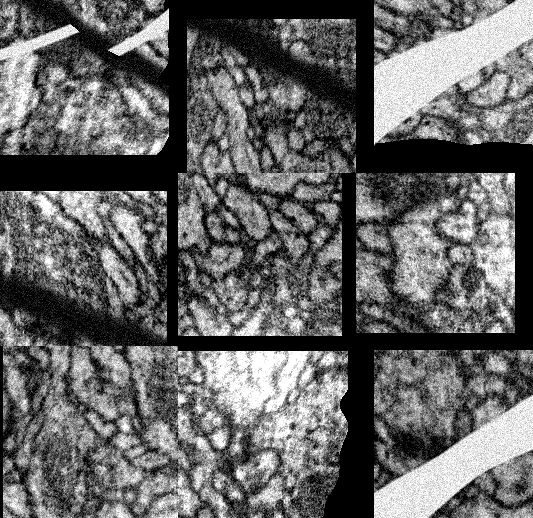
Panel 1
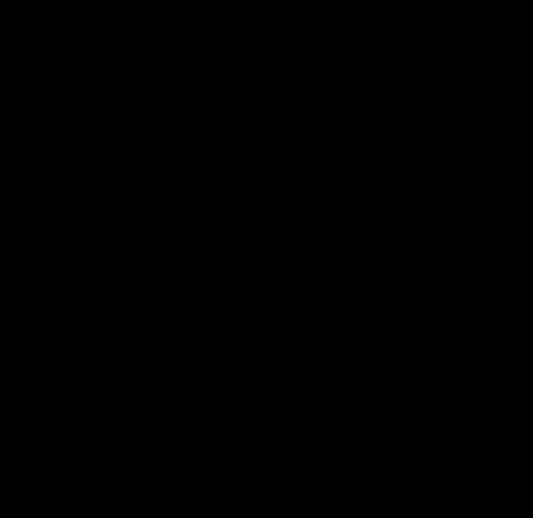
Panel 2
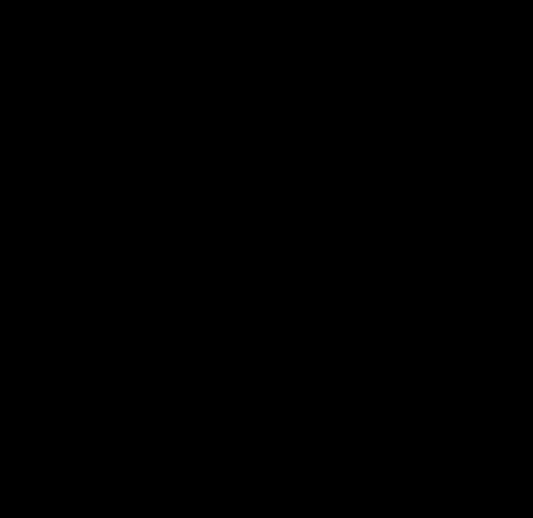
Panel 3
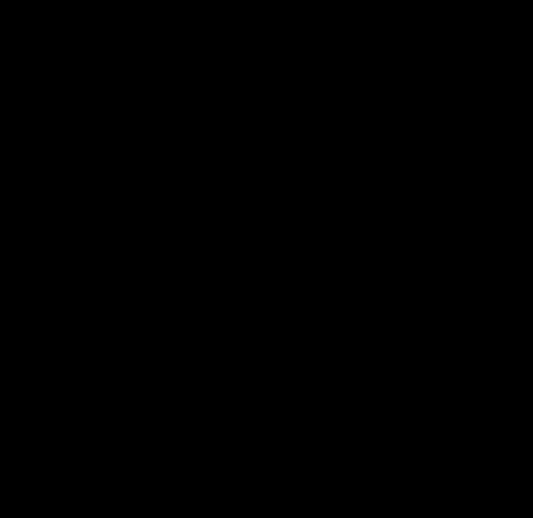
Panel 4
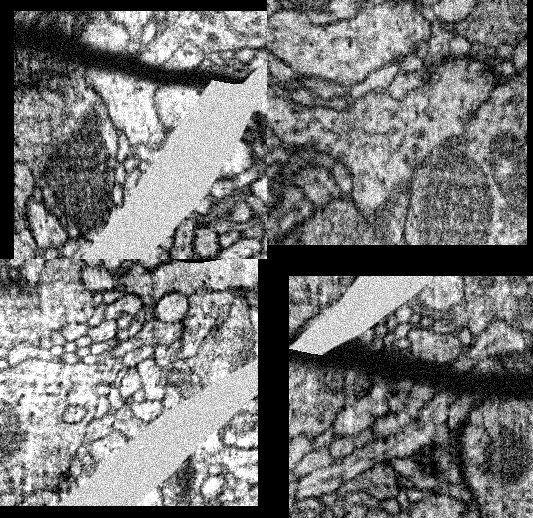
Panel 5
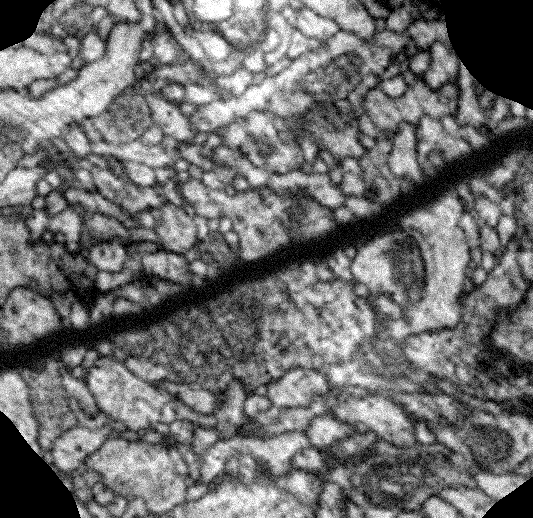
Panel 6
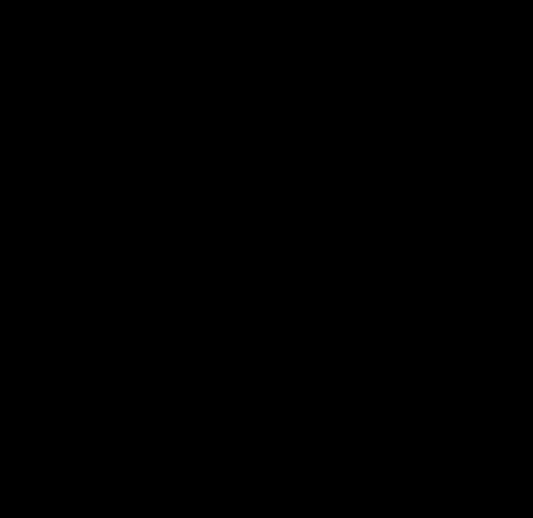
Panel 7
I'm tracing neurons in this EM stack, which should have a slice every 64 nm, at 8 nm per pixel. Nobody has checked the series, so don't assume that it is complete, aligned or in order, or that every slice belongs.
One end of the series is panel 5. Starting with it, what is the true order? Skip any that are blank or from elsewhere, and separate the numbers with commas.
5, 1, 6

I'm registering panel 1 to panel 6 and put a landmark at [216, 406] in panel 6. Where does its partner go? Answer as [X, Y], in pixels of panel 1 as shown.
[127, 280]

